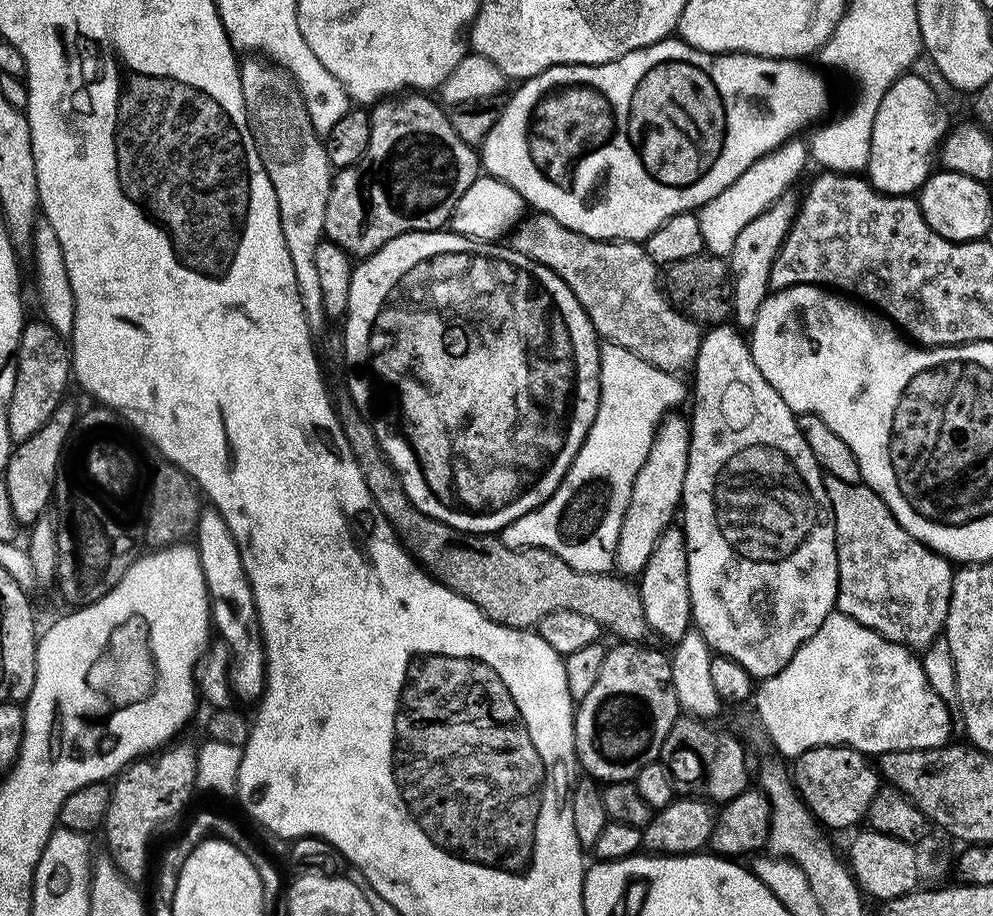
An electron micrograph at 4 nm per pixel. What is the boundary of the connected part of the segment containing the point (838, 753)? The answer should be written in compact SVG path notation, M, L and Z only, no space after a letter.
M823 744L821 748L811 748L791 761L790 775L796 791L800 793L800 798L807 806L809 812L821 825L828 828L852 828L856 823L863 821L870 810L870 804L874 802L876 793L882 787L881 777L867 755L859 752L857 748L847 746L837 746L835 744Z

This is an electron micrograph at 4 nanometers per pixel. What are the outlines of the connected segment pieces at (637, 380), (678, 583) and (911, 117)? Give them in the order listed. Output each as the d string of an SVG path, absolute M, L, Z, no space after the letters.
M605 343L600 349L600 405L584 444L576 451L576 457L572 459L571 466L551 498L502 529L504 543L510 548L521 550L545 548L558 554L558 558L579 572L608 572L616 558L618 534L622 530L622 518L630 502L630 490L638 470L642 470L650 454L652 437L656 435L657 427L666 413L684 400L684 384L680 379L677 373L656 368L622 346Z
M669 526L661 534L654 548L654 554L650 556L650 562L642 565L640 574L638 587L648 629L651 633L657 632L662 639L669 640L669 645L674 646L693 627L688 585L688 551L683 527Z
M907 72L896 79L875 112L868 180L871 187L884 195L913 195L928 180L937 150L950 128L948 112L935 88L914 73Z

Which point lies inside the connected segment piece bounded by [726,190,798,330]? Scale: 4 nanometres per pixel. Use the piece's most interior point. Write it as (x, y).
(758, 242)

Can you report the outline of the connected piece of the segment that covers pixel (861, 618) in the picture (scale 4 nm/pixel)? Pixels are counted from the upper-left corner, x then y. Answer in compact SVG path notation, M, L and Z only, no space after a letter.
M825 475L824 485L830 498L830 506L836 523L836 553L838 554L838 582L840 592L836 596L836 608L844 616L852 616L862 626L875 632L898 630L904 624L916 626L944 626L952 597L953 565L948 557L941 556L933 548L914 546L910 552L898 550L898 523L894 514L882 502L874 490L861 482L851 484L842 478Z

